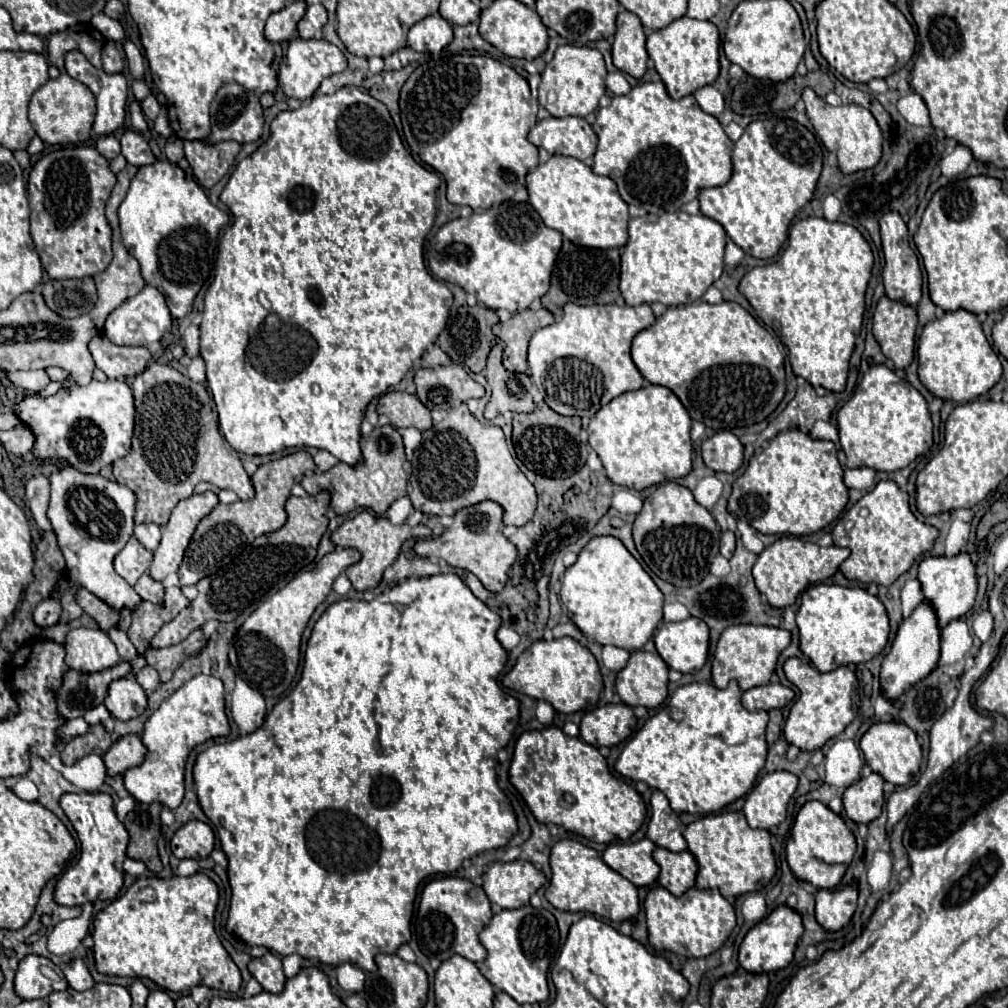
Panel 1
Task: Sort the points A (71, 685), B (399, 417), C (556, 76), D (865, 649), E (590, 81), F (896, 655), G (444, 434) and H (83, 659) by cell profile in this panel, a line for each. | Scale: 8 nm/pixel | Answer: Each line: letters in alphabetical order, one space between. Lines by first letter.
A
B
C E
D
F
G
H

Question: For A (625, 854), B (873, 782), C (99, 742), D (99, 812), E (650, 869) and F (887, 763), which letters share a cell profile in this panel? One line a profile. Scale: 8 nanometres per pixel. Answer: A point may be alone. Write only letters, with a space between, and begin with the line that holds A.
A E
B
C
D
F

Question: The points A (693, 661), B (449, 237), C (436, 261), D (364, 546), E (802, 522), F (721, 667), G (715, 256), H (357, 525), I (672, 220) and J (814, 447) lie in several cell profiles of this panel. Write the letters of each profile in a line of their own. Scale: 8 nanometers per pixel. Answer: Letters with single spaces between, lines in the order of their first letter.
A
B C
D H
E J
F
G I

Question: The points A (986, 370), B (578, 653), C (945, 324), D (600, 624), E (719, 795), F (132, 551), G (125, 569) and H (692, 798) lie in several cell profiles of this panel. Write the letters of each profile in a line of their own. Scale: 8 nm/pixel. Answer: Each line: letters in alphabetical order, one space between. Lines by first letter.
A C
B
D
E H
F G

